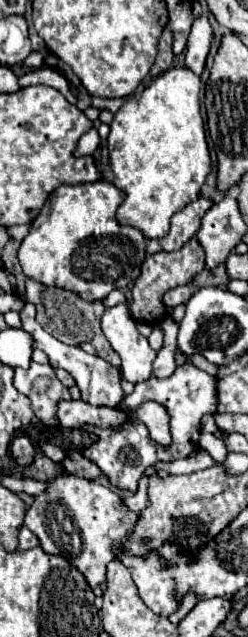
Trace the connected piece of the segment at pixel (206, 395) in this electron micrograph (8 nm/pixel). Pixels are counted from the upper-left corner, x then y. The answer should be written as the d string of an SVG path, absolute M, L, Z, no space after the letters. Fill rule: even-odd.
M184 363L180 365L172 377L168 379L156 379L150 377L144 383L136 385L136 391L132 395L126 395L122 399L122 403L118 403L114 409L124 411L124 413L132 413L136 411L140 405L144 405L146 401L156 401L160 405L164 405L166 413L170 415L170 431L172 431L172 453L170 449L162 447L164 453L164 461L172 461L172 459L180 459L180 451L186 451L190 447L190 451L198 449L198 435L200 435L200 419L204 413L216 413L216 405L218 405L218 393L216 393L216 377L208 375L206 371L198 369L192 363Z

